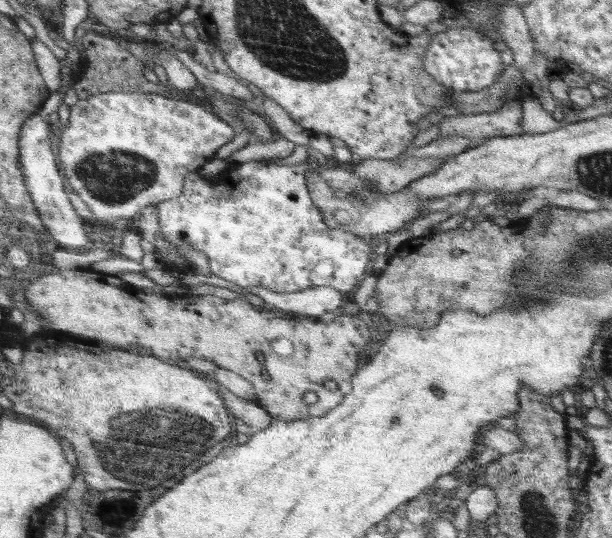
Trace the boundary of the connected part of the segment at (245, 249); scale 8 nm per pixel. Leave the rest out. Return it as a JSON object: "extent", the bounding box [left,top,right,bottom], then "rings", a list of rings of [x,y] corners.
{"extent":[157,158,372,292],"rings":[[[307,158],[300,164],[286,165],[276,164],[272,162],[260,162],[249,161],[240,163],[238,165],[233,164],[225,172],[221,174],[221,177],[216,181],[209,181],[199,173],[198,170],[194,173],[190,173],[185,181],[184,192],[177,198],[171,201],[164,201],[157,207],[160,211],[161,227],[164,236],[172,241],[177,246],[183,244],[191,244],[196,249],[204,252],[209,261],[211,272],[216,276],[222,277],[230,282],[234,282],[242,287],[262,287],[274,292],[298,292],[299,290],[306,290],[307,288],[314,288],[319,286],[329,286],[342,292],[350,291],[350,288],[354,288],[358,284],[358,278],[366,272],[366,266],[370,262],[370,254],[372,254],[372,248],[368,246],[368,240],[366,236],[356,236],[347,230],[341,230],[340,228],[330,227],[324,221],[324,214],[322,210],[318,210],[317,206],[313,205],[309,190],[307,189],[307,171],[308,170],[321,170],[321,168],[332,169],[334,166],[341,166],[344,170],[352,171],[355,165],[362,160],[356,160],[350,163],[340,163],[333,159],[328,159],[326,163],[319,163],[311,161]]]}

